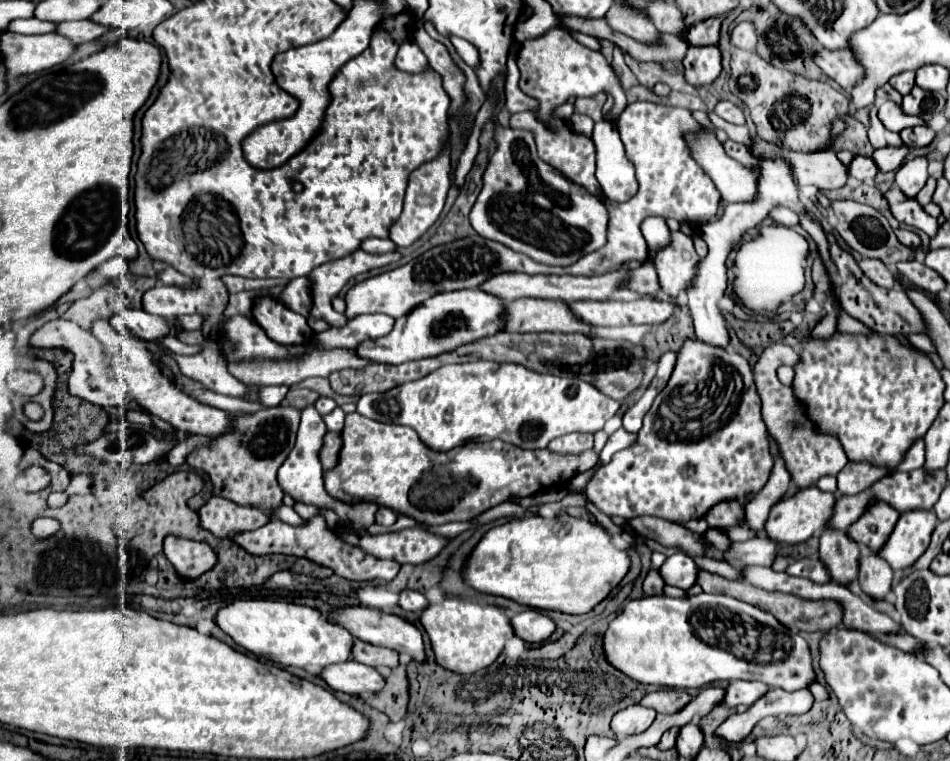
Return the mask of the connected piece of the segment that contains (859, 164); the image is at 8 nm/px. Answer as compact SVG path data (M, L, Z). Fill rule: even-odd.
M856 156L852 160L852 164L848 166L848 170L850 170L850 176L854 176L862 182L870 182L878 174L878 166L870 156Z

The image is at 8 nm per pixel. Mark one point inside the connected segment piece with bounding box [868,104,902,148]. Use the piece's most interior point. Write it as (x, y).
(879, 136)

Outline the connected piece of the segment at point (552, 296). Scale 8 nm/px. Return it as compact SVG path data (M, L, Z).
M626 270L620 272L610 272L604 276L592 276L592 278L584 278L584 276L544 276L544 274L524 274L524 272L500 272L494 274L492 278L488 278L484 284L480 284L480 290L502 298L504 302L512 302L518 298L544 298L544 300L564 300L568 304L576 302L576 300L598 300L598 298L590 298L590 296L606 296L610 298L612 292L616 290L616 280L620 280L620 276L624 276Z

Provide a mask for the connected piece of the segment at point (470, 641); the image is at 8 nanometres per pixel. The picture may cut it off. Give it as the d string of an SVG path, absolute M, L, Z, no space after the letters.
M446 598L442 604L430 604L420 614L420 624L430 638L436 664L444 670L468 676L488 668L512 638L510 620L494 604L466 602L460 598Z

